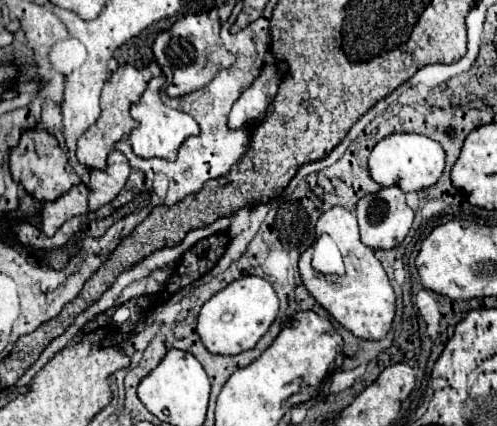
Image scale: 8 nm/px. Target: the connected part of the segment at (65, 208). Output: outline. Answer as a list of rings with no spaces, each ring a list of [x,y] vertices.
[[[83,184],[73,186],[61,198],[43,204],[41,230],[43,230],[43,234],[53,236],[65,220],[69,220],[73,216],[81,216],[85,212],[87,212],[87,188]]]

